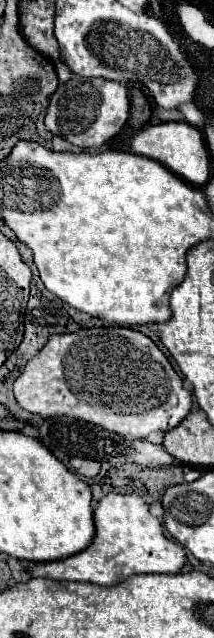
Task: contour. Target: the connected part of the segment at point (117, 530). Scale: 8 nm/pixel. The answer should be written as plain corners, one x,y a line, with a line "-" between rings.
122,493
104,495
94,507
94,527
96,535
92,543
74,557
38,565
36,563
32,565
32,561
20,561
20,565
30,577
86,581
94,585
112,587
140,573
180,573
180,569
186,563
186,553
182,545
170,541
164,535
160,521
150,515
148,505
138,495
122,495

